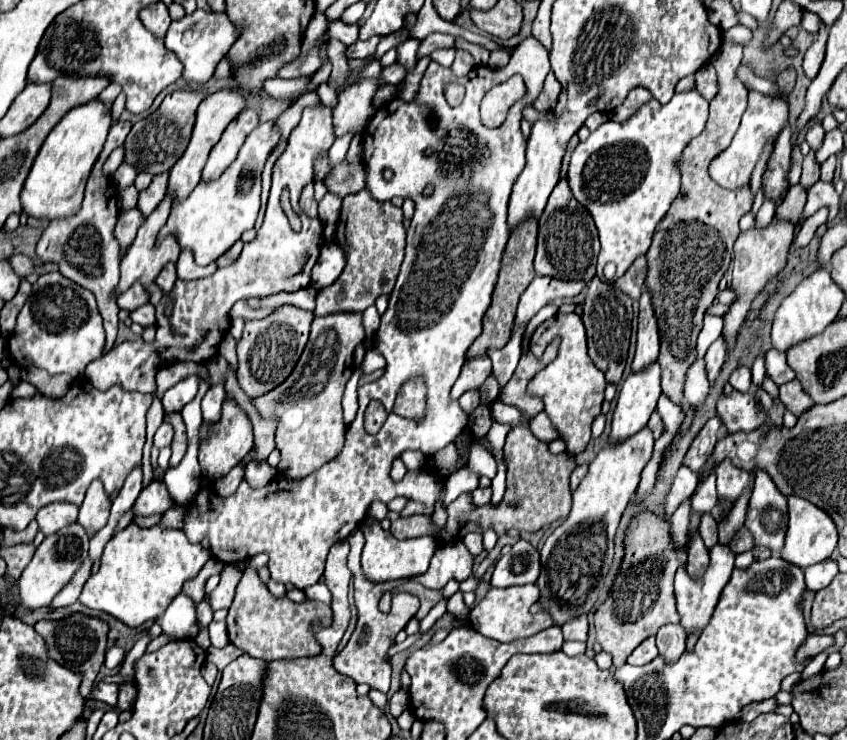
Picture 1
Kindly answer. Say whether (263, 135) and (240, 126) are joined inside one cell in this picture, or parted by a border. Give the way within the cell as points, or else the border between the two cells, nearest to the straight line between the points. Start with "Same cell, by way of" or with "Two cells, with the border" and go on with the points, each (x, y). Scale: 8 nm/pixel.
Two cells, with the border (201, 182), (214, 181), (221, 177), (225, 169), (237, 158), (243, 143), (245, 143), (251, 131), (254, 131), (258, 124)

